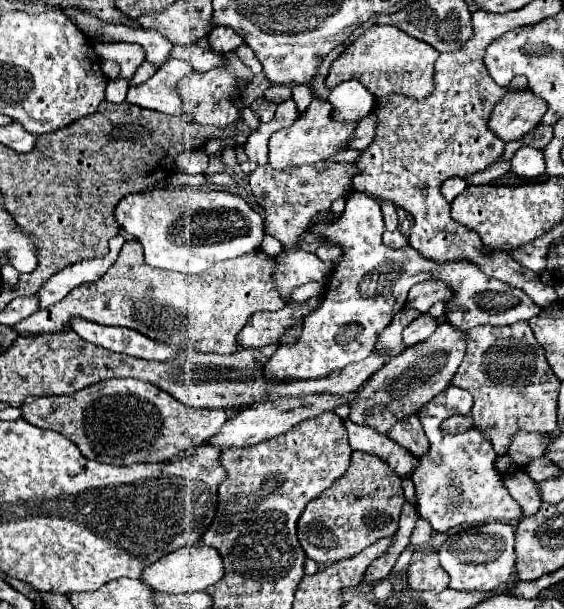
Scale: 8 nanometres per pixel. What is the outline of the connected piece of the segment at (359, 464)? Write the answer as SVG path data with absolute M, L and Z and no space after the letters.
M352 452L350 466L338 482L324 490L298 520L298 540L310 560L318 564L334 564L360 554L380 538L390 538L398 530L398 518L404 506L400 478L390 474L390 466L366 452Z

